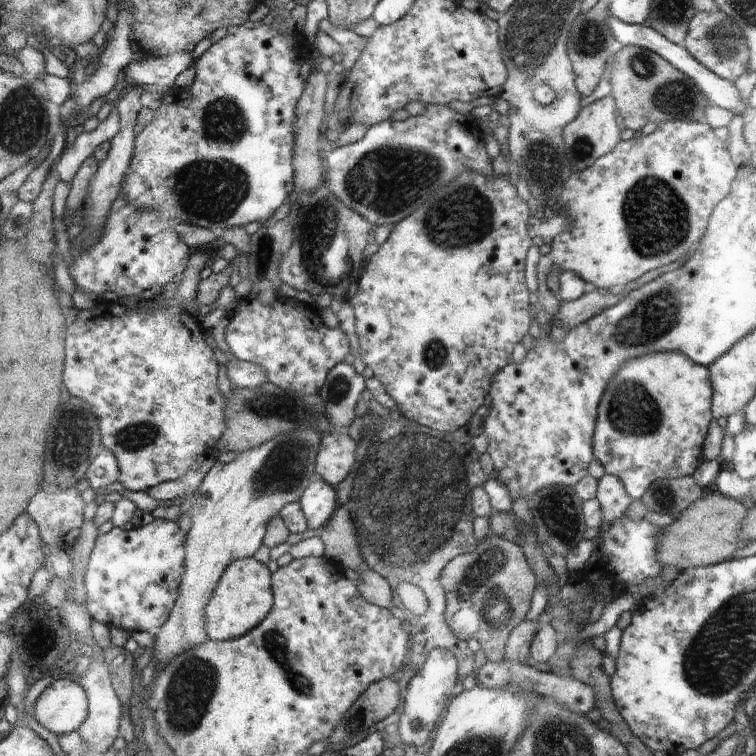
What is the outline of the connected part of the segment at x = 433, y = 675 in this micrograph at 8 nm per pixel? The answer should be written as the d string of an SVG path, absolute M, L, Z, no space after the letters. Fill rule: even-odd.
M433 648L408 682L404 692L404 714L400 718L398 731L408 746L420 748L428 740L430 732L441 721L444 707L452 697L457 679L457 660L454 654L448 649Z

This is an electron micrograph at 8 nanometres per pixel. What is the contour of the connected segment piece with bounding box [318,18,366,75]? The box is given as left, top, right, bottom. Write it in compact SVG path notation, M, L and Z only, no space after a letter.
M328 18L322 19L318 27L321 31L327 32L342 48L341 52L344 57L341 63L345 67L343 74L346 75L360 56L364 44L366 44L366 37L350 29L340 30L340 28L335 28Z

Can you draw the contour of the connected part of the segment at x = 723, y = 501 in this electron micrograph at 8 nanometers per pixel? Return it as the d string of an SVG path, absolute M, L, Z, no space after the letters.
M710 488L688 510L683 510L674 522L664 527L660 560L666 566L676 566L680 572L687 568L714 567L715 564L729 561L743 545L738 532L746 516L746 509L747 504Z

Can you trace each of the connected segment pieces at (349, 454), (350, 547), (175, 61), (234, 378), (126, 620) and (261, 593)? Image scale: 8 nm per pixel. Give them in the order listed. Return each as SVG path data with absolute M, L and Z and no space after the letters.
M335 430L322 437L318 458L315 459L315 478L335 488L344 480L356 462L356 444L346 430Z
M338 506L331 522L326 528L322 528L318 535L325 543L324 555L330 557L332 561L344 568L358 571L367 568L356 540L358 538L356 528L344 506Z
M191 52L178 53L174 56L151 57L145 61L132 60L124 68L126 81L132 86L149 86L159 91L166 86L174 86L178 74L193 64Z
M231 358L227 362L226 367L226 385L228 387L258 388L262 384L266 384L266 370L262 366L256 366L252 362Z
M154 519L145 526L124 530L114 527L106 534L97 538L91 554L88 574L86 574L85 598L88 609L94 614L94 619L104 624L117 626L130 632L146 631L151 636L158 635L158 628L167 622L174 603L178 598L178 586L184 572L184 536L174 522L166 519Z
M254 557L235 560L224 570L214 588L210 602L204 608L204 630L214 641L227 641L244 636L267 618L272 610L270 572Z

